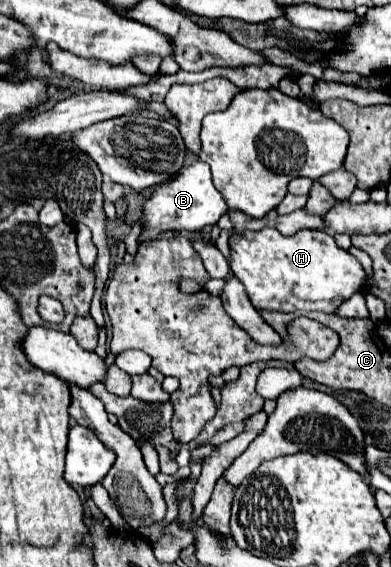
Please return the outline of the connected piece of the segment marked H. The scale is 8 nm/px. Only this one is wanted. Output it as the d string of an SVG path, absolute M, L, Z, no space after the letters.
M263 228L259 232L233 234L229 246L231 272L245 286L251 304L259 312L321 310L335 314L353 294L365 292L367 274L363 266L323 230L303 228L293 236L283 236L275 228Z

